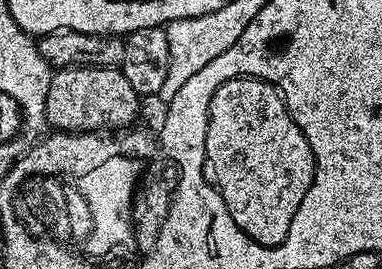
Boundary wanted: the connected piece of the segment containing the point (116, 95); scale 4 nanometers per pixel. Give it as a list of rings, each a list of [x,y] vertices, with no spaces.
[[[73,66],[52,71],[45,114],[48,125],[60,132],[107,134],[112,130],[130,129],[138,121],[135,119],[139,116],[139,103],[139,92],[129,86],[129,78],[120,69]]]

